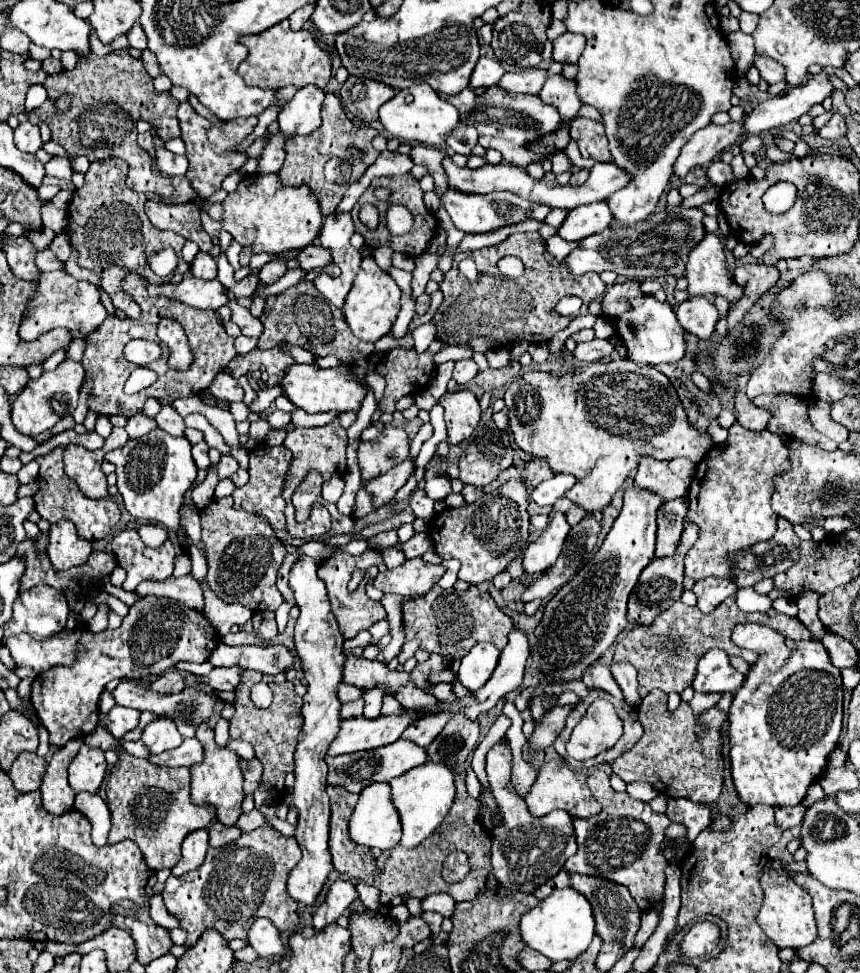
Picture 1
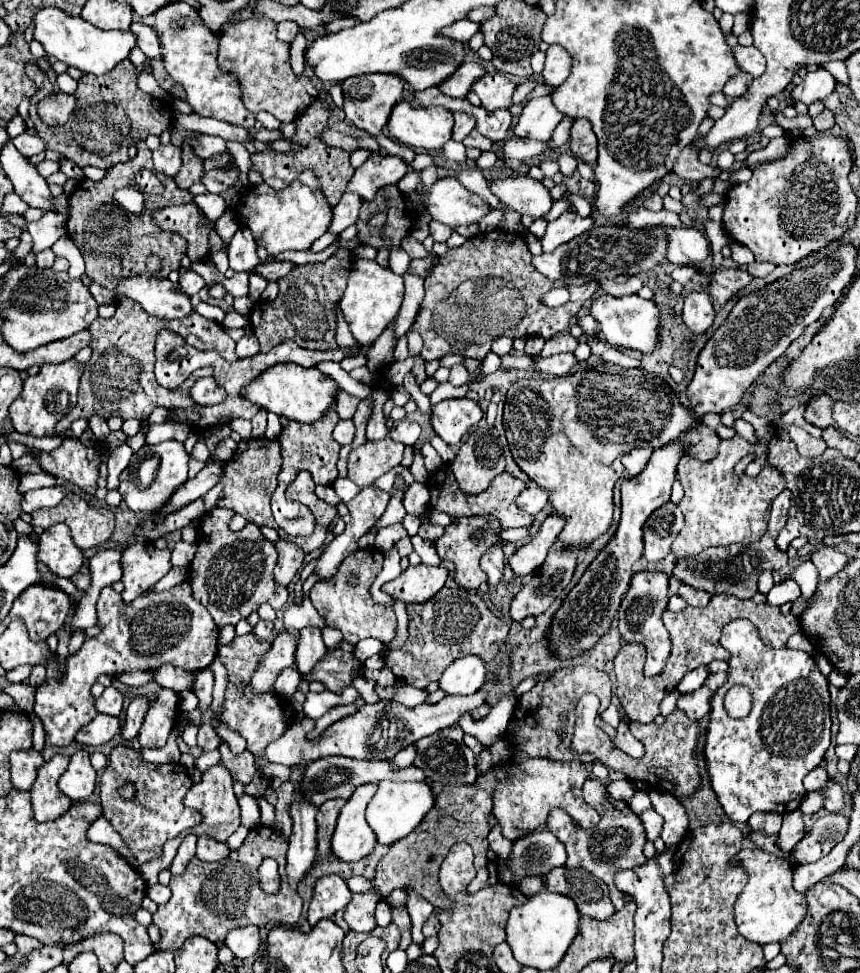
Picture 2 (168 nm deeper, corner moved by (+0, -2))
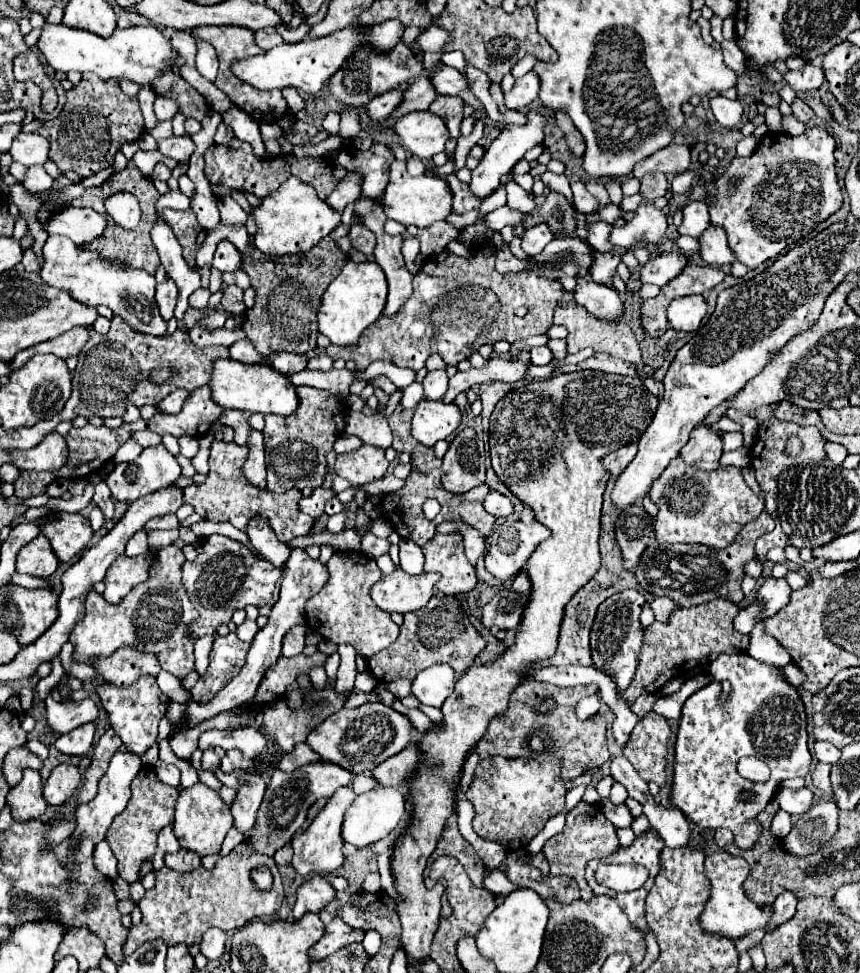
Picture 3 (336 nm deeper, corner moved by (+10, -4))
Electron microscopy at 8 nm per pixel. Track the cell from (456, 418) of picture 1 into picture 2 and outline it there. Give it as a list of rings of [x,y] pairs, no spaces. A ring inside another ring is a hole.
[[[463,397],[463,399],[445,399],[437,403],[431,411],[431,425],[433,431],[447,443],[447,445],[457,445],[463,435],[479,423],[483,417],[481,407]]]

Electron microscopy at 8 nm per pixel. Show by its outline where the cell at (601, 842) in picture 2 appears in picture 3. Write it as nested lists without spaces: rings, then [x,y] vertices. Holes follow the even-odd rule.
[[[579,801],[567,813],[567,825],[565,825],[565,829],[545,843],[543,853],[549,859],[553,875],[569,875],[569,877],[575,877],[579,885],[583,885],[583,883],[587,883],[585,881],[585,865],[591,859],[607,857],[609,853],[615,853],[617,849],[619,849],[617,827],[605,817],[601,805]]]

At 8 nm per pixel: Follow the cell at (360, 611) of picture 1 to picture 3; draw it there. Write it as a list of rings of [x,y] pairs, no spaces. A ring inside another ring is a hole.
[[[335,551],[327,567],[329,567],[329,581],[305,605],[307,625],[311,627],[311,631],[319,633],[321,637],[337,645],[351,643],[367,659],[373,653],[389,647],[397,639],[399,627],[391,621],[389,613],[385,613],[383,609],[377,609],[375,601],[369,595],[369,589],[383,577],[375,559],[363,553]]]

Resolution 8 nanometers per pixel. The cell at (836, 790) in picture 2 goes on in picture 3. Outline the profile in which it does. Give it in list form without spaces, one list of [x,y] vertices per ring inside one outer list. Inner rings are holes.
[[[781,787],[777,791],[777,803],[781,805],[783,811],[791,813],[791,815],[803,815],[811,809],[813,805],[813,791],[809,791],[807,787],[803,789],[787,789],[787,787]]]

